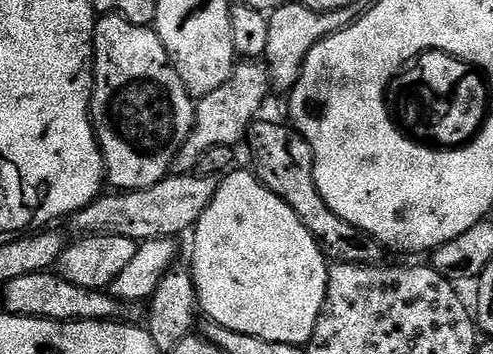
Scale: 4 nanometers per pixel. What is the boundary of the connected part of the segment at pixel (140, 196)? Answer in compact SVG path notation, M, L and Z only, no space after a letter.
M196 173L169 175L154 183L154 187L116 191L111 194L113 197L101 195L72 214L70 224L80 235L122 235L137 243L159 237L176 239L179 233L187 234L199 221L206 207L210 207L217 184L216 177L201 177Z

